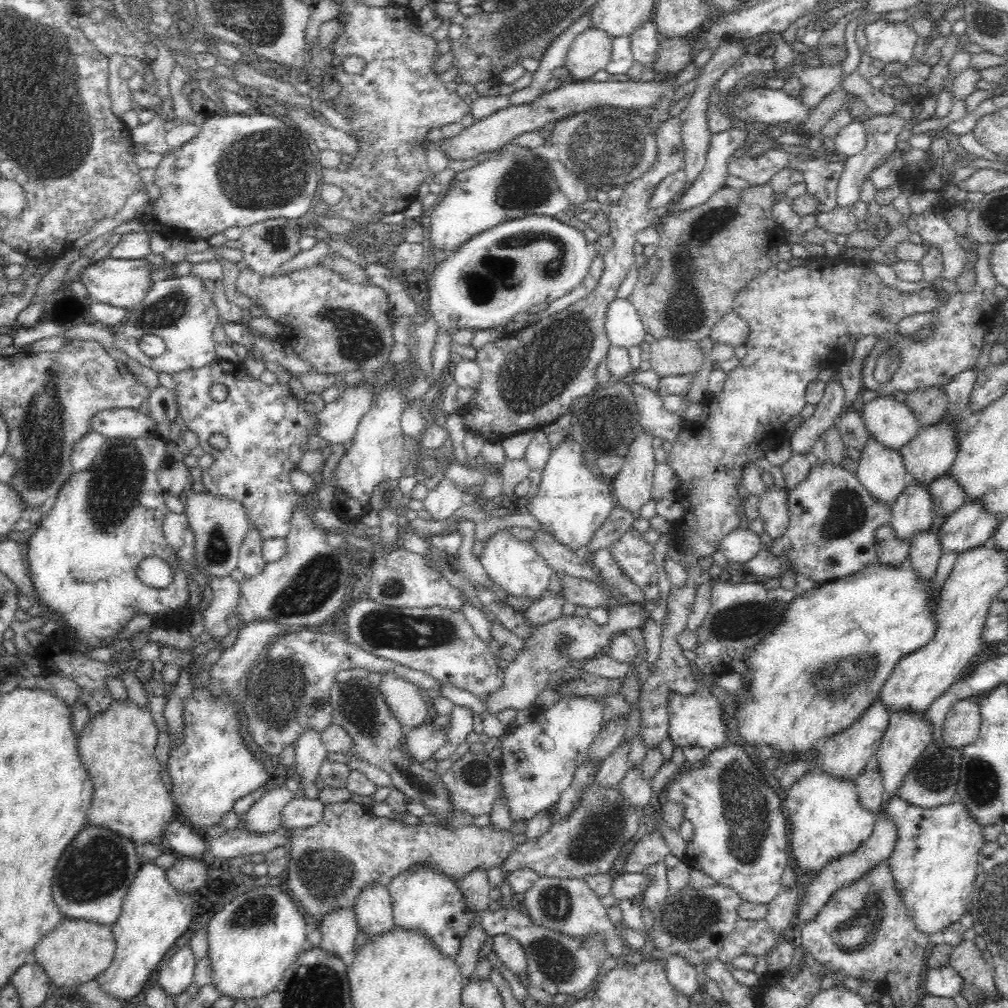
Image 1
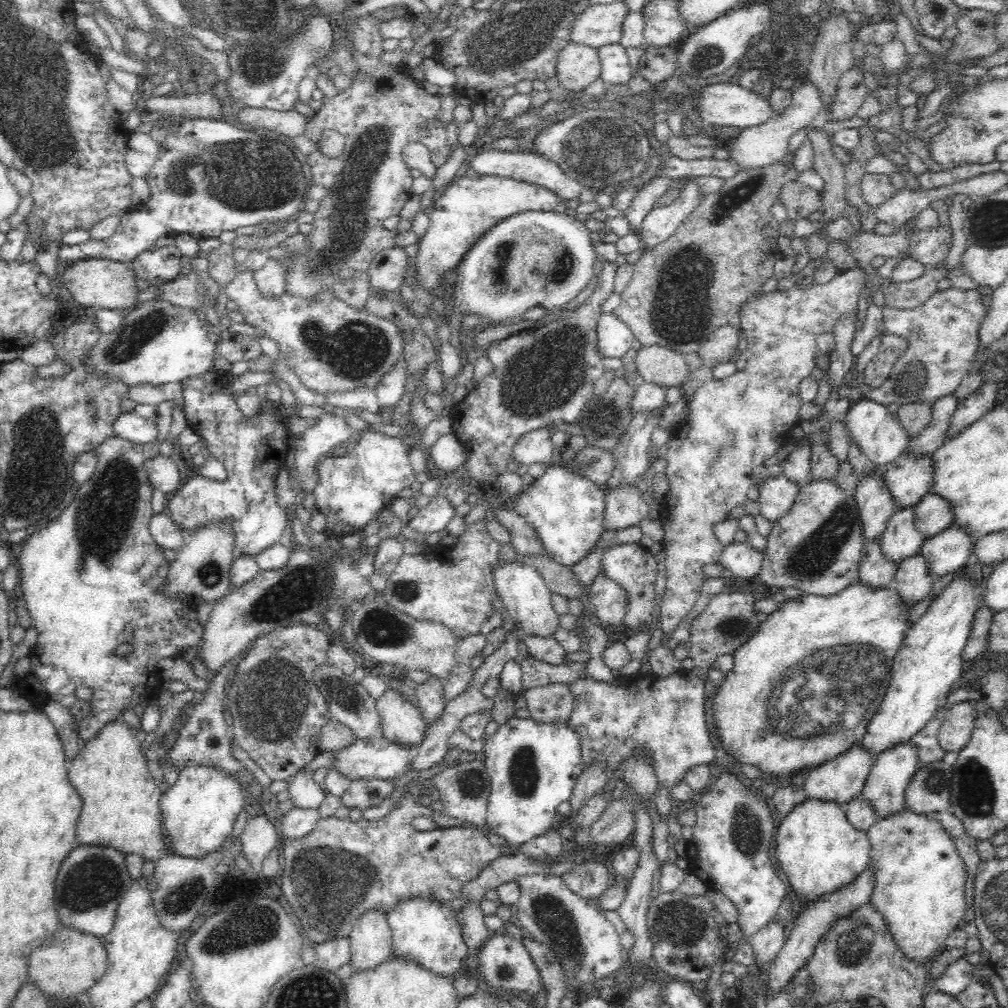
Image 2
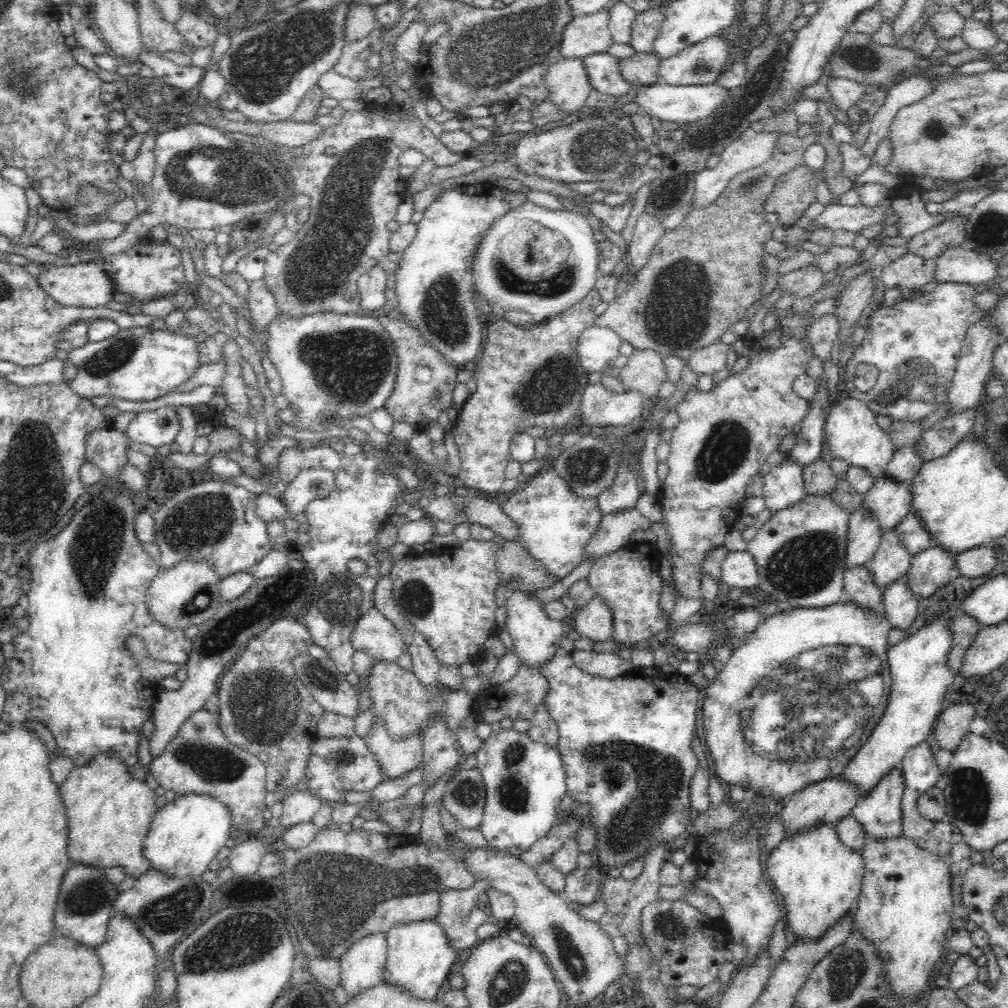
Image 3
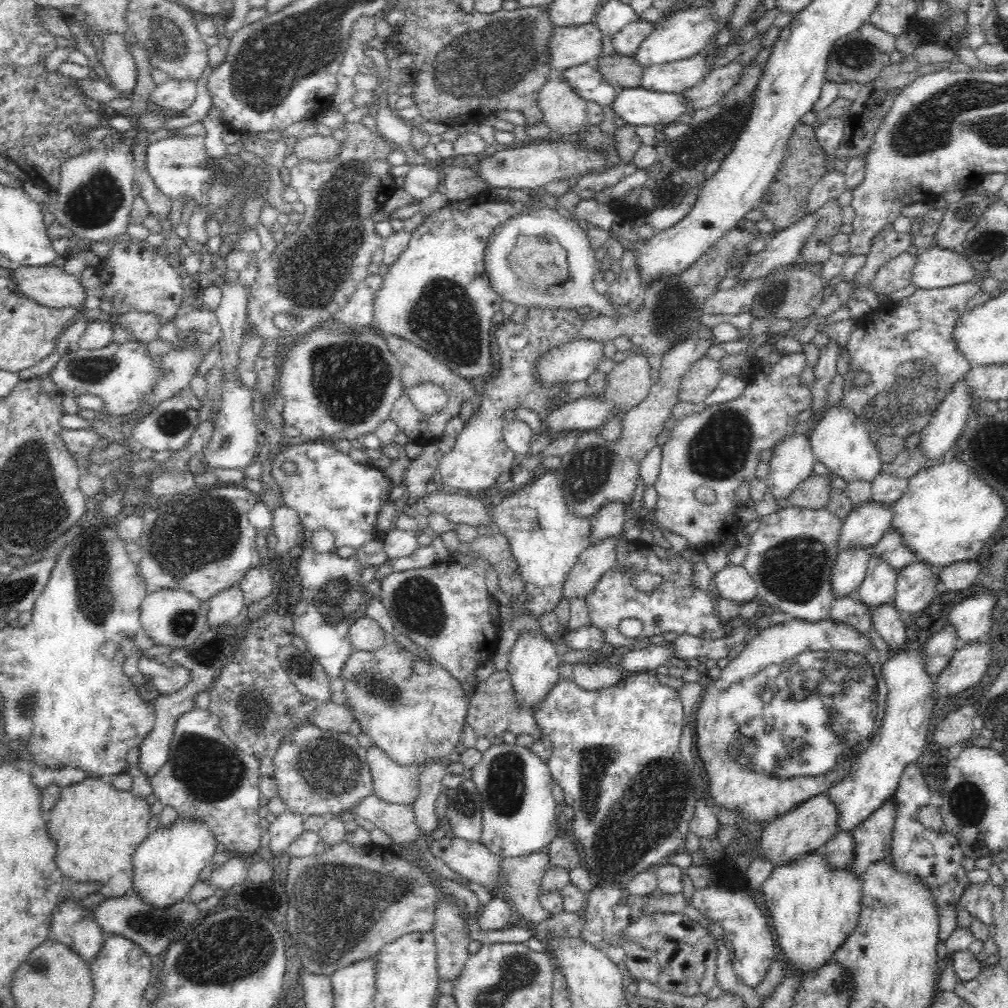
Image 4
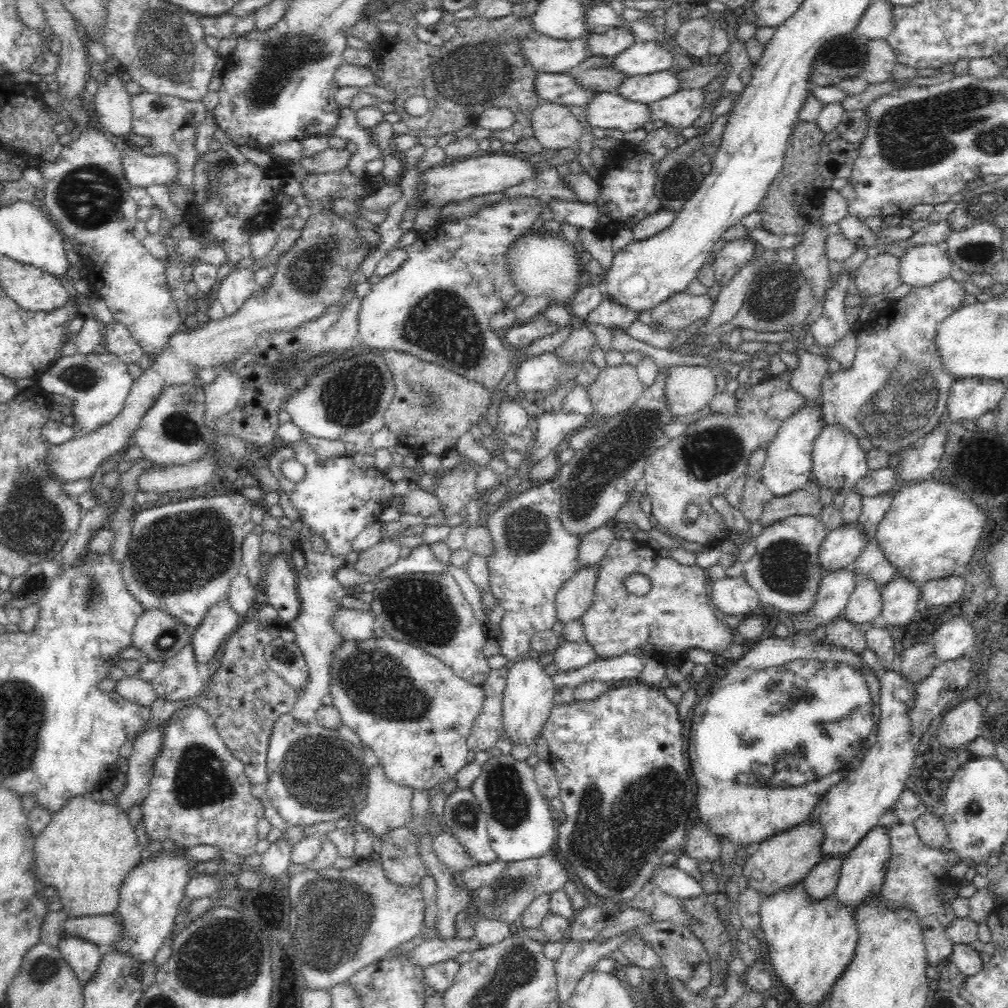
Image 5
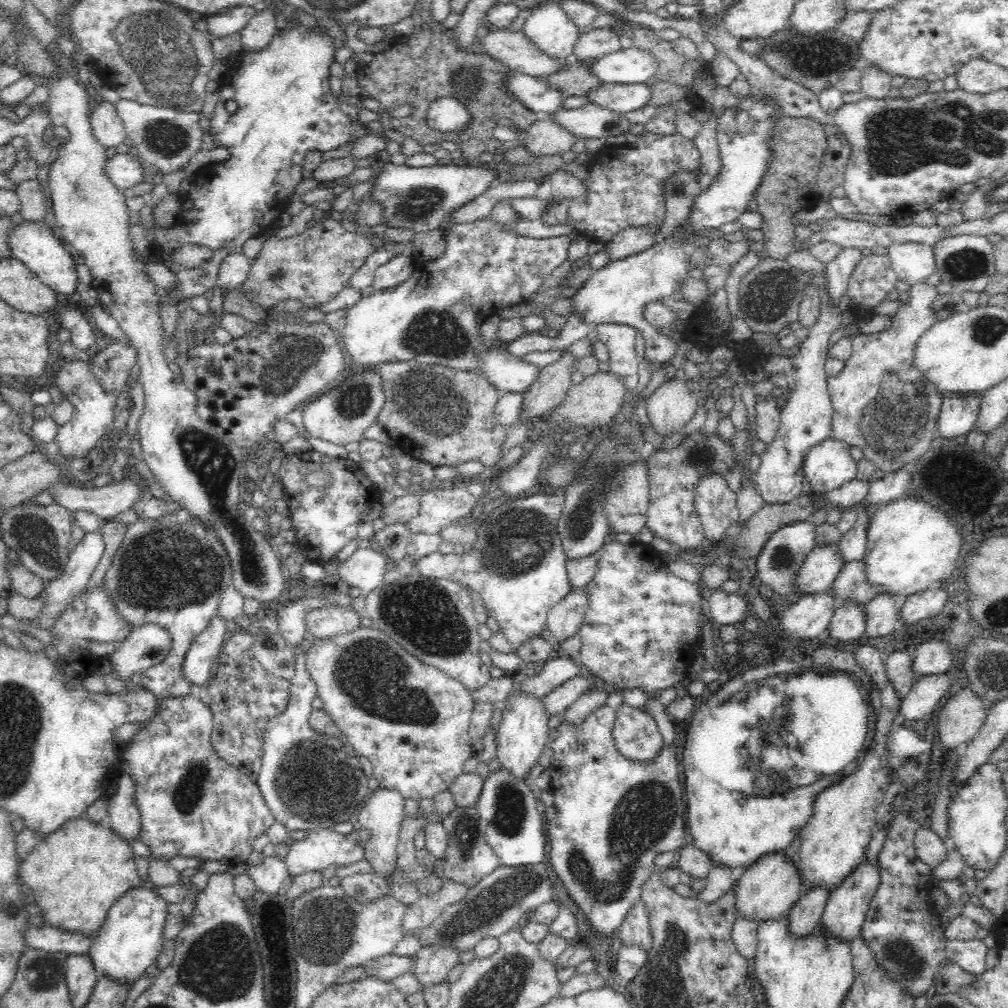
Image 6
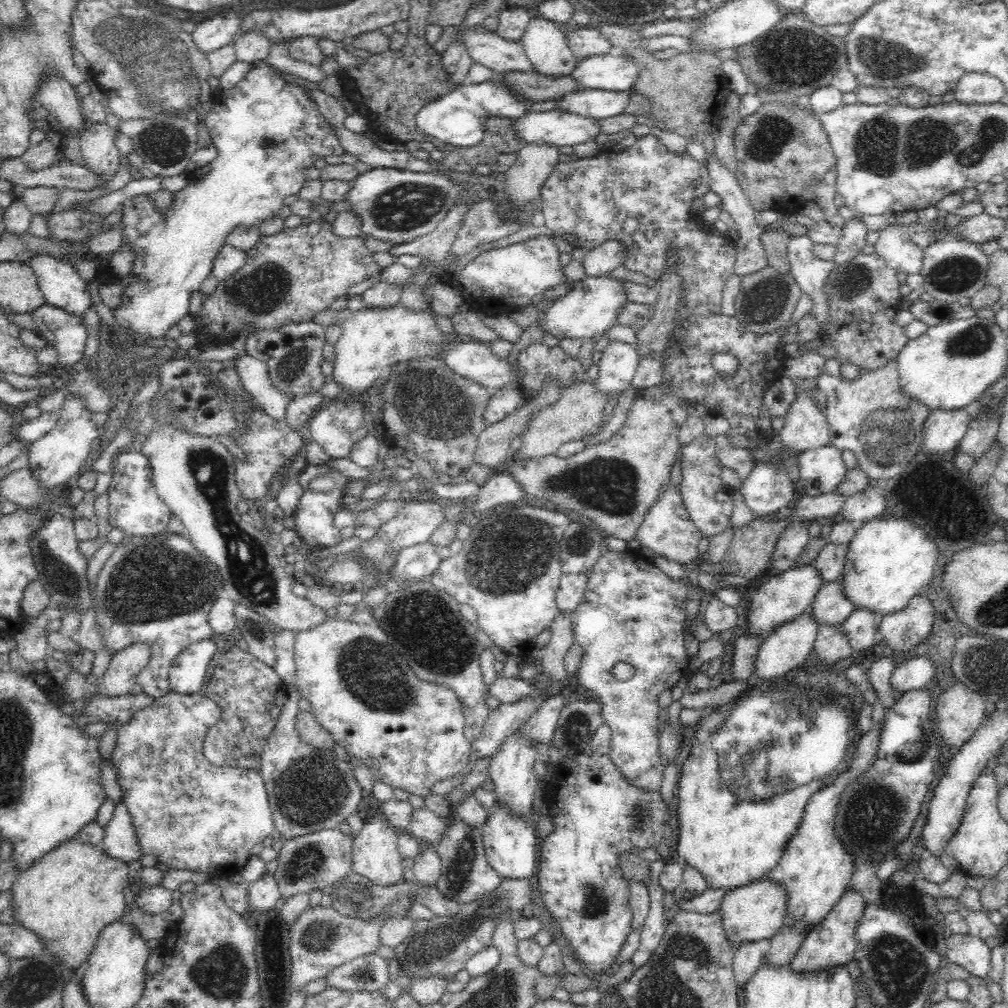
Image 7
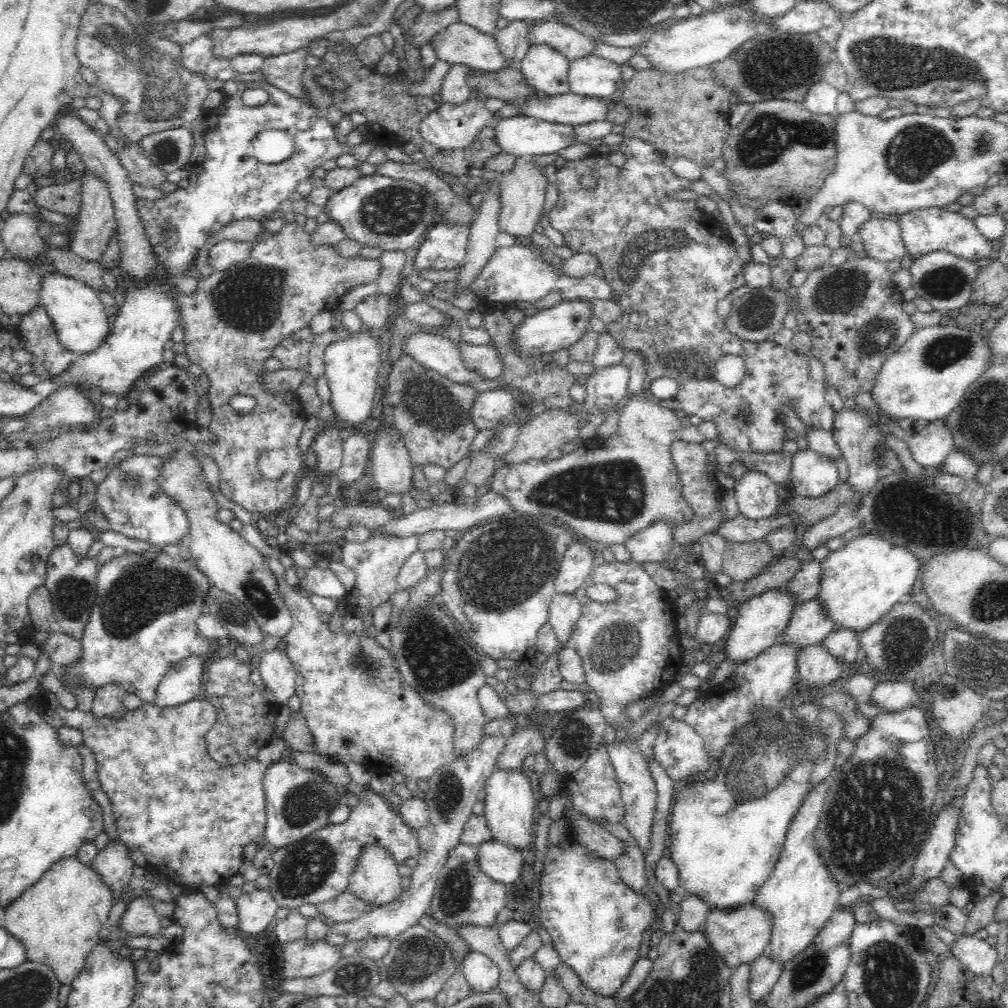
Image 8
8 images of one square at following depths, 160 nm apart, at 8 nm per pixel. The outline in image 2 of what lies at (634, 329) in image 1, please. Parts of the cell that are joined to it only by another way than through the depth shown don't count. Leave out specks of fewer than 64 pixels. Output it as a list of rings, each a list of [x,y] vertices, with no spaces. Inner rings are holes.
[[[607,311],[600,315],[597,322],[597,335],[598,352],[603,357],[623,357],[637,342],[630,327],[613,311]]]

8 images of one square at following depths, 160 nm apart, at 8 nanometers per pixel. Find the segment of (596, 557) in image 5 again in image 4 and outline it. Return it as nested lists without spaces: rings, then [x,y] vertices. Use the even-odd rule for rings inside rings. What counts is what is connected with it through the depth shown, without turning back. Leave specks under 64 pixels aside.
[[[612,500],[589,517],[591,542],[600,542],[606,536],[616,536],[618,532],[622,532],[627,504],[628,502],[622,502],[621,500]]]

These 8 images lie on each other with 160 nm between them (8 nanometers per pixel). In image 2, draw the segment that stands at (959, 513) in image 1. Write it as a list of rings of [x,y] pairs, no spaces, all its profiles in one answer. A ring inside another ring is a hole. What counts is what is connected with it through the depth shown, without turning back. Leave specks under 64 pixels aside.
[[[953,522],[938,534],[927,537],[919,553],[925,558],[936,580],[952,570],[965,567],[973,552],[974,542],[969,530]]]

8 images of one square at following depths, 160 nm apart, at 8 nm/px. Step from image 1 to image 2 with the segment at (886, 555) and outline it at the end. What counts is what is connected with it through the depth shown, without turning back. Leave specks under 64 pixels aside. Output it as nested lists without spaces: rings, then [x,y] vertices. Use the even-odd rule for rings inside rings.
[[[880,536],[874,540],[864,540],[863,543],[859,580],[874,588],[891,586],[895,580],[898,564],[894,564],[883,555]]]

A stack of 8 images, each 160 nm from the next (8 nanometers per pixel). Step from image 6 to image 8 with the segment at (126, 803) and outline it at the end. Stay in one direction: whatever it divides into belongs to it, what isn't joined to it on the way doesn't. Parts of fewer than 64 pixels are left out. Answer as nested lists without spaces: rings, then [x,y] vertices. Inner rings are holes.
[[[110,838],[91,862],[93,868],[101,874],[102,880],[110,887],[115,900],[118,899],[122,888],[130,882],[130,876],[132,876],[132,868],[135,864],[129,852],[130,849],[123,840]]]

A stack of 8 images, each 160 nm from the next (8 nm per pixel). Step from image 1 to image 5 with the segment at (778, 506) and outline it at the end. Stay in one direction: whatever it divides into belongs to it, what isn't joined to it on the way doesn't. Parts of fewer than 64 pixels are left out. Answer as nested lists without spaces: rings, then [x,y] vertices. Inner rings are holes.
[[[806,401],[803,409],[797,410],[780,426],[774,440],[768,445],[767,458],[760,469],[760,479],[773,496],[784,496],[804,488],[812,479],[812,451],[816,434],[825,426],[822,403]]]

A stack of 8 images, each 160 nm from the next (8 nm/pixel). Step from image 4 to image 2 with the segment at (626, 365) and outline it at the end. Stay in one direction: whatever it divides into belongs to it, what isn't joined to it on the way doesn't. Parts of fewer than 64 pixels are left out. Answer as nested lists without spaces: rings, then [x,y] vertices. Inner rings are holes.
[[[658,344],[644,346],[636,353],[637,371],[645,382],[676,387],[687,380],[689,369],[683,352]]]

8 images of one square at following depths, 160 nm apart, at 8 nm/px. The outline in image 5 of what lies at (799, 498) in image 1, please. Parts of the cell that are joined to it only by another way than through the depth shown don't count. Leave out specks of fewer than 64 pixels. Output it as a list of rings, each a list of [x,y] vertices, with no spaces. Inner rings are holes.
[[[792,515],[776,520],[774,524],[764,526],[756,536],[756,554],[743,563],[743,571],[748,584],[758,593],[759,602],[764,606],[772,606],[780,611],[788,612],[793,618],[804,617],[816,600],[816,593],[824,574],[819,563],[819,550],[829,530],[818,516]]]

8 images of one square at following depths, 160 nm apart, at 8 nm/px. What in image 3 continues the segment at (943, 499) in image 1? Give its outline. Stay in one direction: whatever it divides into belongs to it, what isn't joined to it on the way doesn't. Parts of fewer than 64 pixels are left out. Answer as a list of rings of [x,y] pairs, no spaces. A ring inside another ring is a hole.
[[[917,510],[910,511],[902,522],[895,526],[903,545],[911,552],[912,555],[920,552],[934,543],[933,537],[925,527],[922,517]]]

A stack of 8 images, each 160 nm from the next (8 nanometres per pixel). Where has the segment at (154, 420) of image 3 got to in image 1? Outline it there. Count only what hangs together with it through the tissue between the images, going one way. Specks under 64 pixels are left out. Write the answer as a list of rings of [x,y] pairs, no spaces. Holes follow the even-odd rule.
[[[112,408],[98,410],[91,418],[91,431],[99,432],[108,438],[120,436],[148,436],[156,430],[155,422],[140,409]]]

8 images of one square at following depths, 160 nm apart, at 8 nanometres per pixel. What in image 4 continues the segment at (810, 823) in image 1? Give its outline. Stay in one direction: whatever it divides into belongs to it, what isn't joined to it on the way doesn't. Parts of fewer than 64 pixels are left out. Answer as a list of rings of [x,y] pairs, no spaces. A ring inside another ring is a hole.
[[[817,850],[774,866],[762,884],[764,904],[772,916],[772,929],[778,936],[778,944],[792,968],[799,968],[810,977],[842,946],[858,924],[862,880],[849,867],[836,868]]]

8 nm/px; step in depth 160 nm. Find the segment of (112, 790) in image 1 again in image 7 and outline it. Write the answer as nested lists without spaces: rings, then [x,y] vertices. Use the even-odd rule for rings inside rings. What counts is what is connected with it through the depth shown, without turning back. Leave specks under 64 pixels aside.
[[[66,838],[42,858],[32,862],[26,870],[18,873],[11,888],[14,895],[12,914],[18,924],[36,932],[44,943],[46,953],[56,958],[61,966],[66,964],[81,969],[82,962],[85,962],[92,946],[96,944],[100,930],[106,924],[119,920],[125,910],[124,887],[129,871],[128,862],[108,856],[100,844],[92,845],[79,838]]]

